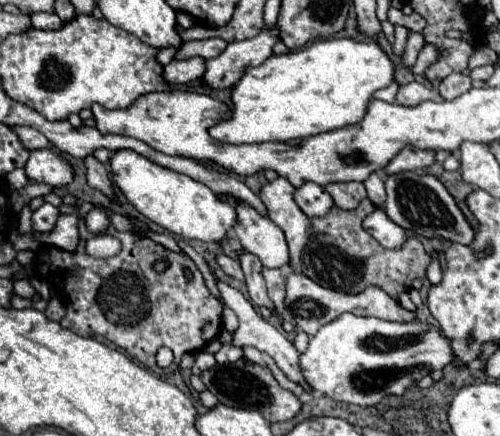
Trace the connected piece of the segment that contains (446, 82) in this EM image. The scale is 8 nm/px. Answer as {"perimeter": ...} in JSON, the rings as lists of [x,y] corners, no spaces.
{"perimeter":[[[458,72],[458,74],[450,74],[448,78],[444,78],[438,86],[438,92],[444,100],[454,100],[456,96],[468,92],[470,86],[472,86],[472,80],[468,72]]]}

